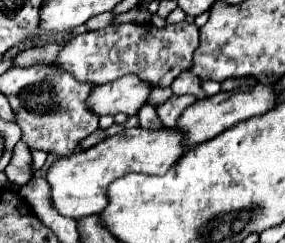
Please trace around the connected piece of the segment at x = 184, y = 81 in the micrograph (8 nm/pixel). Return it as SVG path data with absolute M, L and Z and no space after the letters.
M191 72L179 74L179 76L173 80L171 90L173 90L173 94L177 94L177 96L179 96L179 94L187 94L187 92L195 94L197 98L207 96L207 94L203 92L203 88L201 88L201 78L195 76L195 74L191 74Z

